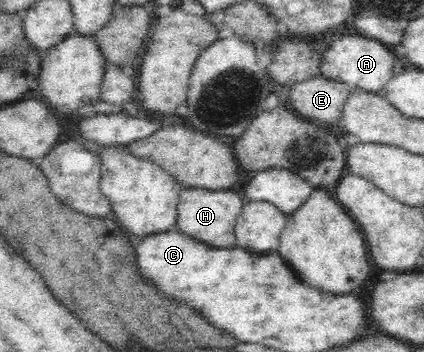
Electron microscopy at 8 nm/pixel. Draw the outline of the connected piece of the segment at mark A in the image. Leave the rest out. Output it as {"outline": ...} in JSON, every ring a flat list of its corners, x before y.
{"outline":[[356,33,356,36,344,36,328,46,322,54,320,72,328,80,350,84,352,89,380,93,383,86,394,76,394,62,396,60,391,46]]}

